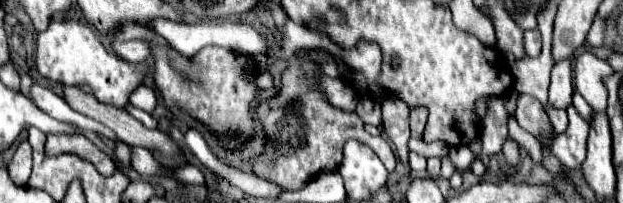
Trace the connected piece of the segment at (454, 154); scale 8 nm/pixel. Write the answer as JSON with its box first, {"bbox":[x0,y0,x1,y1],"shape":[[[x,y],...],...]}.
{"bbox":[449,147,475,171],"shape":[[[455,147],[455,149],[449,149],[449,157],[453,161],[453,165],[459,169],[459,171],[465,171],[471,167],[471,163],[475,161],[475,153],[467,147]]]}

